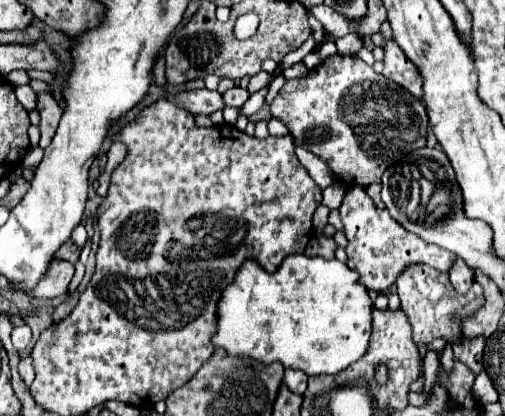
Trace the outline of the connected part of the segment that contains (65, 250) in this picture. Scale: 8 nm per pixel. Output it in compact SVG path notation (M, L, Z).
M69 239L67 243L63 243L63 247L57 251L57 257L59 259L67 259L67 261L71 261L71 263L77 263L77 259L79 259L79 247L75 247L73 245L73 241Z

